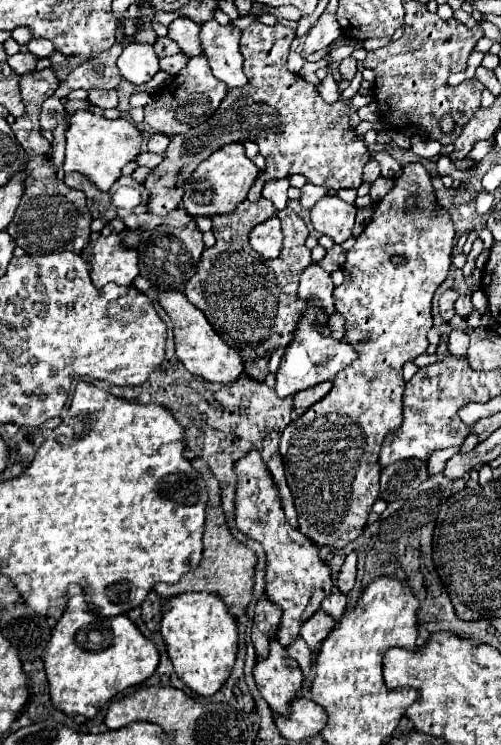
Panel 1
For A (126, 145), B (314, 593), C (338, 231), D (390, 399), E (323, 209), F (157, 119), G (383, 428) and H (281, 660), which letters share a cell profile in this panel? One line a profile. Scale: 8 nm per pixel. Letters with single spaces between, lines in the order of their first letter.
A
B
C E
D G
F
H

